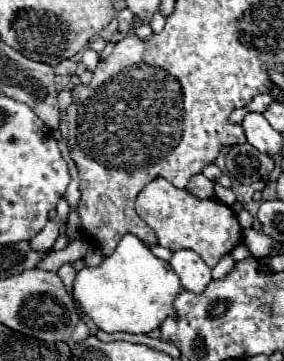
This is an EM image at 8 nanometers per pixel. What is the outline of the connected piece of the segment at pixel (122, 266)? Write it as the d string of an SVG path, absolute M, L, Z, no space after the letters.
M134 234L122 236L112 256L96 268L82 268L74 280L74 298L104 332L148 334L160 328L166 318L176 316L174 300L180 292L182 284L172 266L156 258Z

